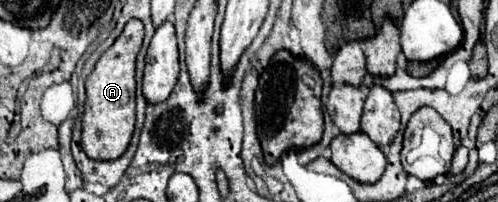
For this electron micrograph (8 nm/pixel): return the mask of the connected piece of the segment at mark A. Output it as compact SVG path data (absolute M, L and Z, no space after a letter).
M129 20L121 36L105 50L95 64L95 70L87 76L87 100L83 112L83 138L81 146L93 160L115 160L119 158L133 136L135 126L135 58L143 42L141 20Z

